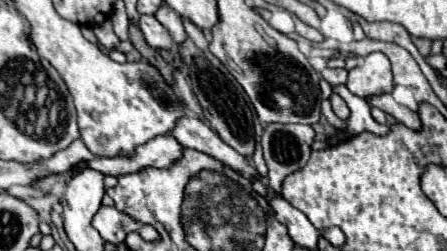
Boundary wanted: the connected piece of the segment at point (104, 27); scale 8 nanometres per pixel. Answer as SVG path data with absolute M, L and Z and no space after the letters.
M109 18L103 20L103 22L95 28L95 36L97 36L99 44L105 46L107 50L113 50L113 48L117 48L117 46L121 44L121 40L117 38L117 34L113 31L113 24L111 24Z

